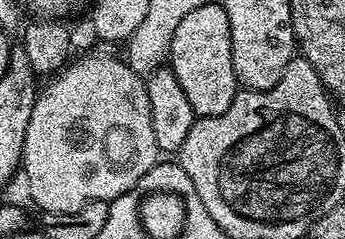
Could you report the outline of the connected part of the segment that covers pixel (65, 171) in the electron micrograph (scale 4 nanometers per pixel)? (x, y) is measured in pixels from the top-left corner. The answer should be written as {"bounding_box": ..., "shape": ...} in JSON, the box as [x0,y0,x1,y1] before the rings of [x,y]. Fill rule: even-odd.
{"bounding_box":[22,55,158,217],"shape":[[[92,55],[89,59],[77,58],[69,62],[63,71],[59,72],[51,80],[48,88],[41,90],[36,96],[34,113],[30,113],[30,129],[26,129],[26,141],[24,142],[24,158],[22,160],[22,175],[28,178],[28,195],[48,215],[70,217],[79,208],[86,206],[90,201],[102,201],[108,203],[117,199],[122,193],[126,193],[144,174],[156,166],[158,152],[154,141],[154,124],[150,122],[150,97],[147,82],[141,76],[136,75],[132,68],[123,58],[111,59],[108,55]]]}

